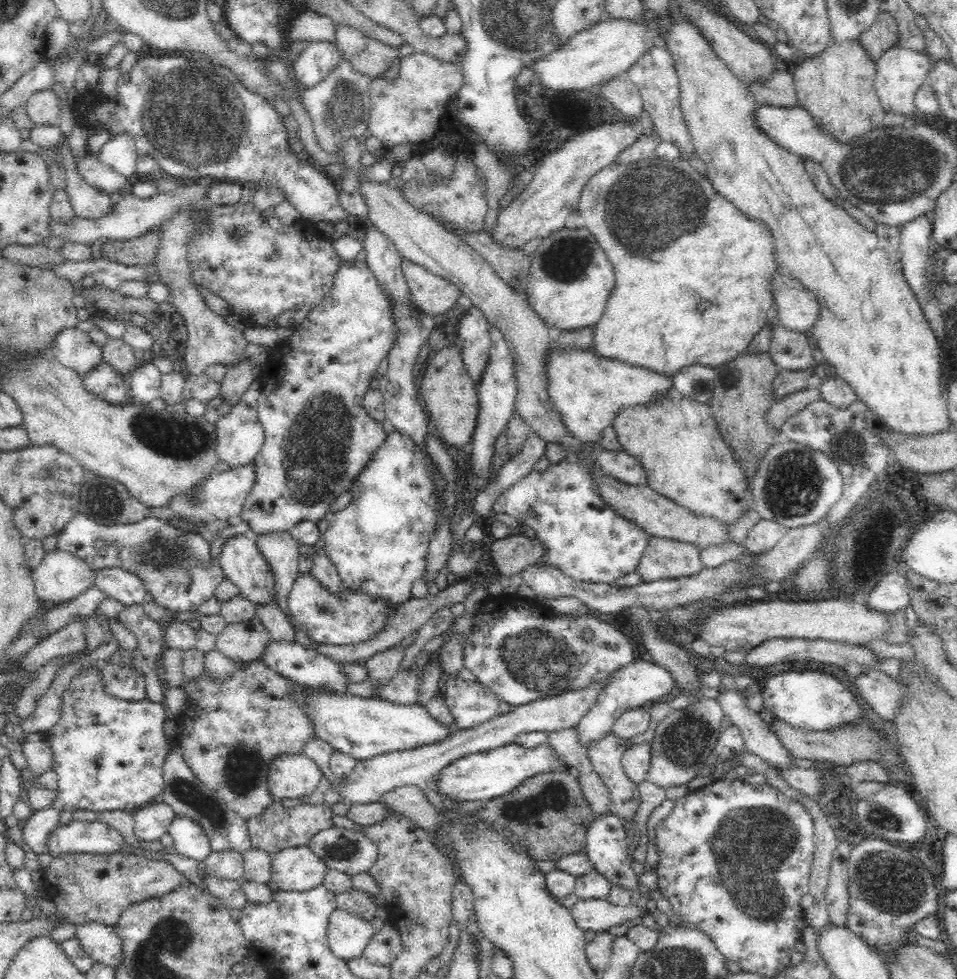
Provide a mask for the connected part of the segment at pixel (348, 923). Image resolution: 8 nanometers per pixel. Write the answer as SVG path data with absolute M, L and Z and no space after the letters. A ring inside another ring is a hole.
M342 909L332 911L327 928L328 945L332 953L348 962L363 956L374 930L366 919Z

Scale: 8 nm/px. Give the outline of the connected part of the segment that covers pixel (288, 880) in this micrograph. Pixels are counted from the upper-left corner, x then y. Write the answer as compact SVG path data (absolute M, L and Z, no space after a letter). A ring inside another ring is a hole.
M308 846L284 848L272 854L271 882L284 892L306 892L319 886L327 872L326 864Z

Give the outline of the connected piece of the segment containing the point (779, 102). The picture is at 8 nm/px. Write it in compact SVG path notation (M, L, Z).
M790 69L776 70L763 83L752 83L749 91L755 96L755 101L760 105L776 105L777 107L797 107L799 104L796 96L793 76Z

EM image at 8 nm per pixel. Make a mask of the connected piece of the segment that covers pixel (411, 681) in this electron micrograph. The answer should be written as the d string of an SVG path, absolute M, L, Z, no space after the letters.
M405 668L398 671L388 684L380 689L379 698L391 700L396 704L411 705L419 701L419 679L414 670Z

